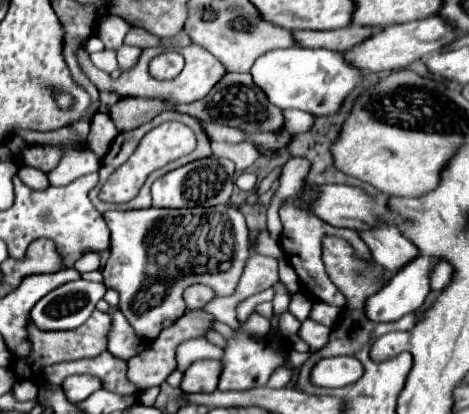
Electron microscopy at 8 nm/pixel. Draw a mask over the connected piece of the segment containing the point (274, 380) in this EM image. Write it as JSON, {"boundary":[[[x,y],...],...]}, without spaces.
{"boundary":[[[282,367],[282,369],[274,371],[274,375],[270,377],[268,385],[270,385],[270,387],[284,387],[284,385],[290,381],[290,377],[292,377],[292,369]]]}

